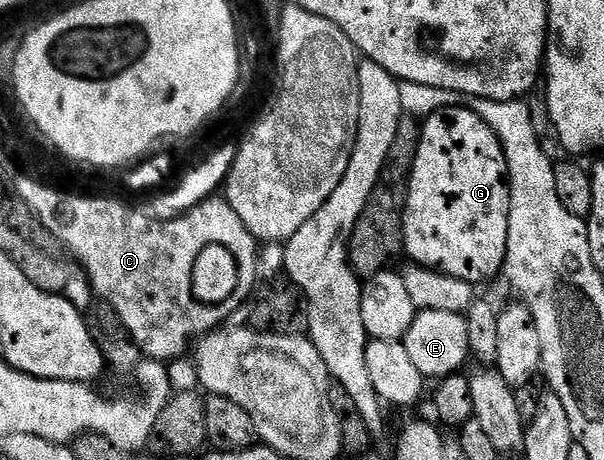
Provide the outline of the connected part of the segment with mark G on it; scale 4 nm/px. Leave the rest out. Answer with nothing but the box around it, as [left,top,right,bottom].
[404,106,510,286]

